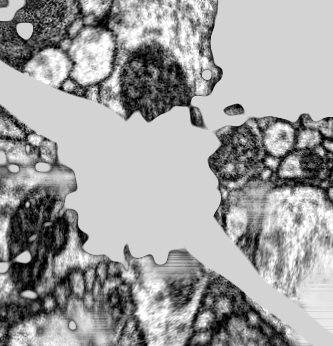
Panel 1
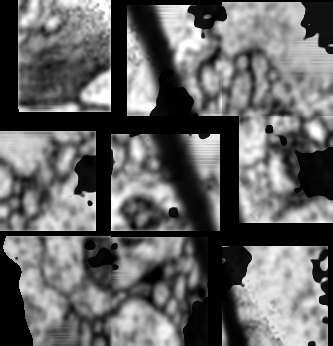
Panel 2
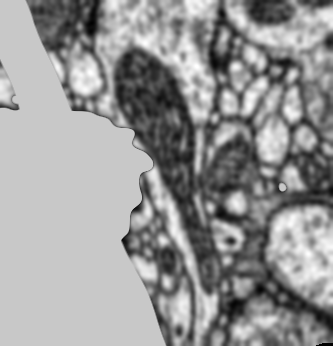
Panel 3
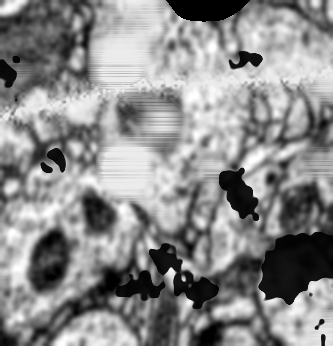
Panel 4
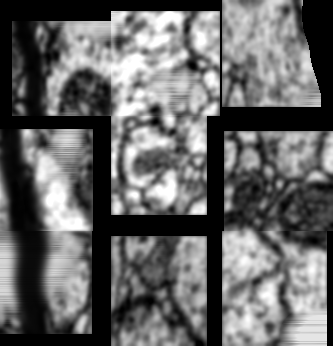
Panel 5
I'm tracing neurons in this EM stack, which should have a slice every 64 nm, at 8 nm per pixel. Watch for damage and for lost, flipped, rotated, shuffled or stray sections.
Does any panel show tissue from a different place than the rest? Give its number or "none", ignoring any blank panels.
none

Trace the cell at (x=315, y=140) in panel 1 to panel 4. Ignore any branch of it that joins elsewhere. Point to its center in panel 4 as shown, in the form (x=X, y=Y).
(x=297, y=173)

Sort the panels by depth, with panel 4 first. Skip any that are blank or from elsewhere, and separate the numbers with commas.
4, 2, 5, 3, 1

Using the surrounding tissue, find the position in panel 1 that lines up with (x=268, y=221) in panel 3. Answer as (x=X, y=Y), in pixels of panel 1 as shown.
(x=266, y=203)

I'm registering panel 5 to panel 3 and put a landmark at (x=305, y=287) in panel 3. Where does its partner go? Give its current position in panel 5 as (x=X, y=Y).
(x=196, y=305)

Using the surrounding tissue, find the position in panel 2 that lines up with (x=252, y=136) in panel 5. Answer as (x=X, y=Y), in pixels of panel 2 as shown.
(x=271, y=110)

